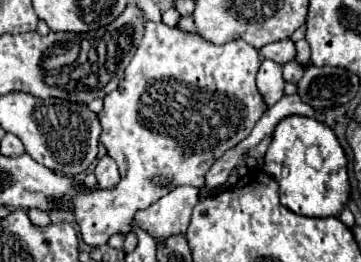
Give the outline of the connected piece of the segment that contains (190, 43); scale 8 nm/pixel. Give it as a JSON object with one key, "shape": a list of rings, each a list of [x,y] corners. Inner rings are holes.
{"shape":[[[146,22],[146,34],[124,72],[124,78],[116,90],[104,96],[104,108],[98,112],[102,126],[100,142],[116,160],[121,180],[112,190],[98,188],[92,194],[80,192],[72,200],[82,240],[90,246],[102,246],[112,234],[128,234],[132,230],[130,224],[136,210],[148,208],[178,186],[188,184],[202,188],[204,174],[210,170],[212,162],[242,142],[266,112],[266,102],[256,88],[258,68],[258,50],[240,38],[216,46],[198,34]]]}

